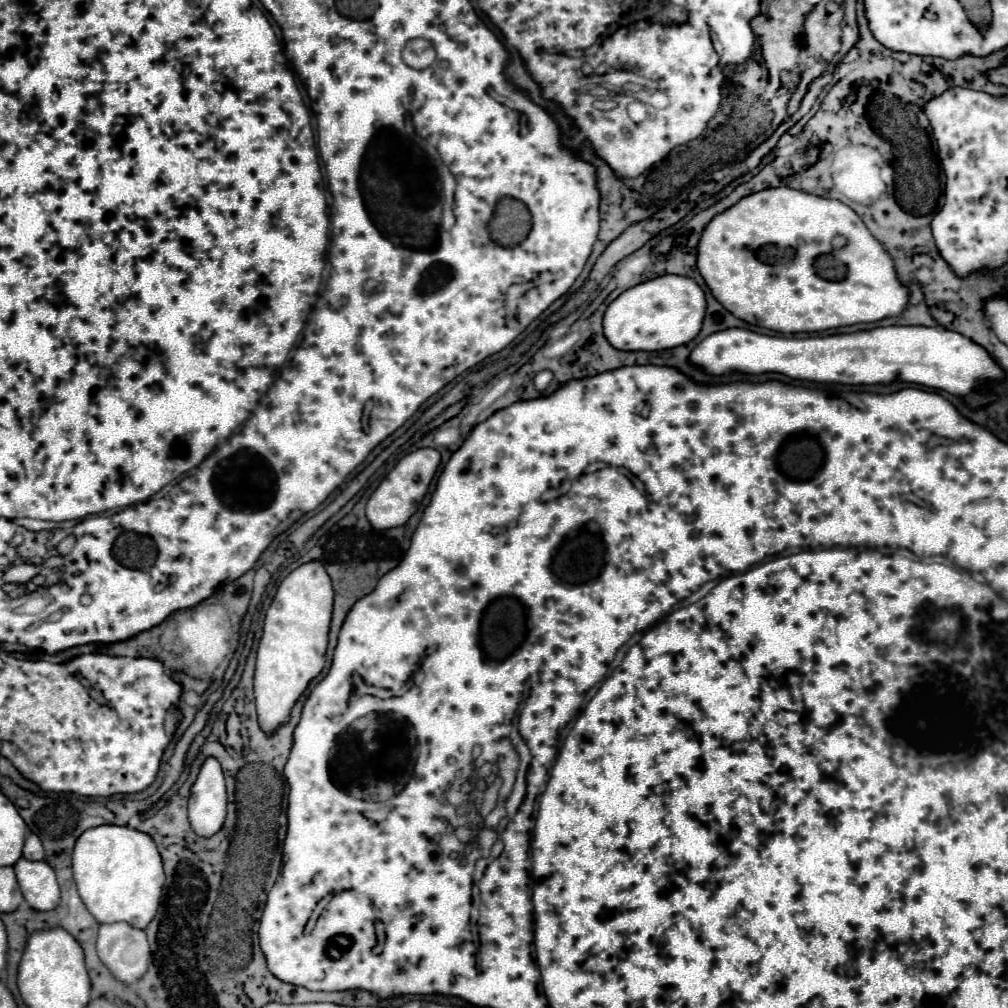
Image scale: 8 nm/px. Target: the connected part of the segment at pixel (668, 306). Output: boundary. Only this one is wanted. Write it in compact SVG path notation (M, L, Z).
M663 274L641 282L615 298L603 316L607 342L617 350L667 350L691 342L705 316L705 294L699 284L687 276Z

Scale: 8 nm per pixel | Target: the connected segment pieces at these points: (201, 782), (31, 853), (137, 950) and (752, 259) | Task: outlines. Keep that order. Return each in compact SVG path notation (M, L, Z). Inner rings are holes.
M209 756L191 786L189 822L199 836L213 836L221 830L227 814L227 794L221 764Z
M33 832L27 836L25 846L23 846L23 858L27 860L43 860L45 852L43 852L43 844L39 840L39 836L35 836Z
M127 922L99 926L97 954L113 976L125 984L135 984L147 972L151 956L145 930Z
M787 186L765 188L741 198L735 206L717 214L703 230L697 246L697 270L709 286L713 298L723 304L733 316L783 334L795 332L821 332L827 328L839 328L859 322L877 322L887 316L899 316L907 306L907 288L899 282L893 260L885 252L883 244L877 242L865 228L861 218L839 200L813 196ZM841 236L845 244L835 248L835 238ZM763 244L777 244L795 248L797 254L787 264L763 264L757 260L755 250ZM821 254L831 254L837 262L829 266L829 276L817 274L815 260Z

